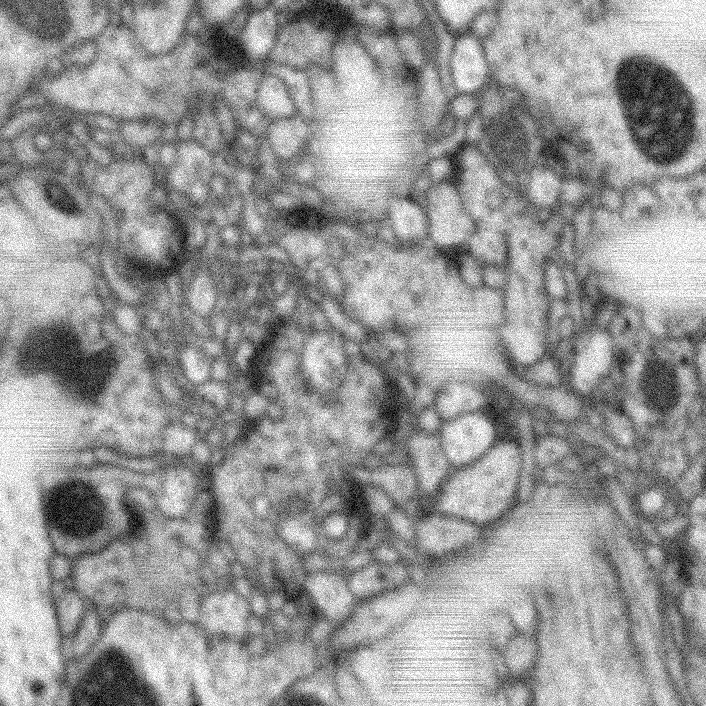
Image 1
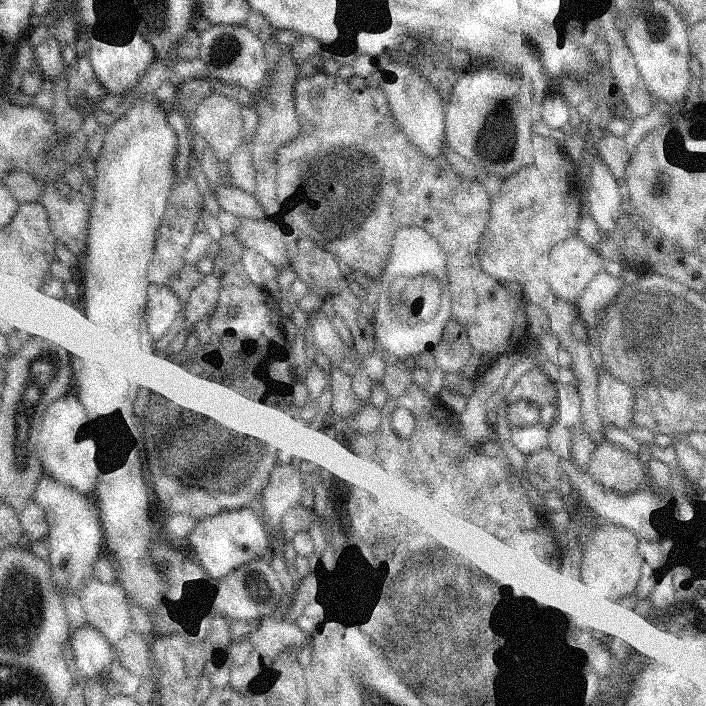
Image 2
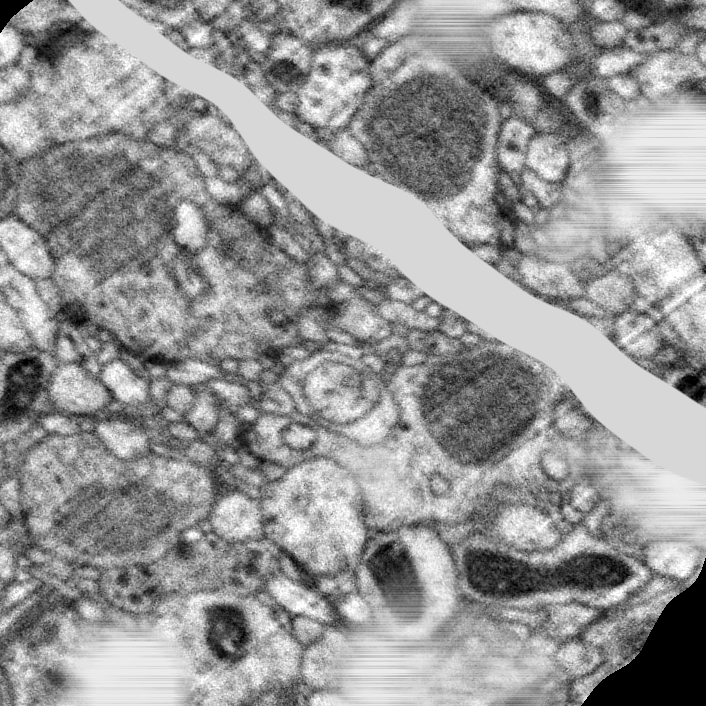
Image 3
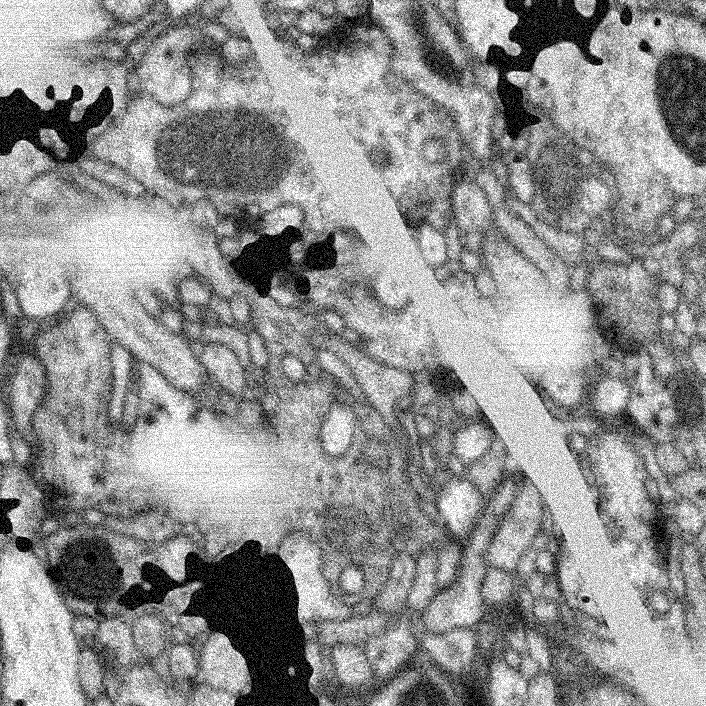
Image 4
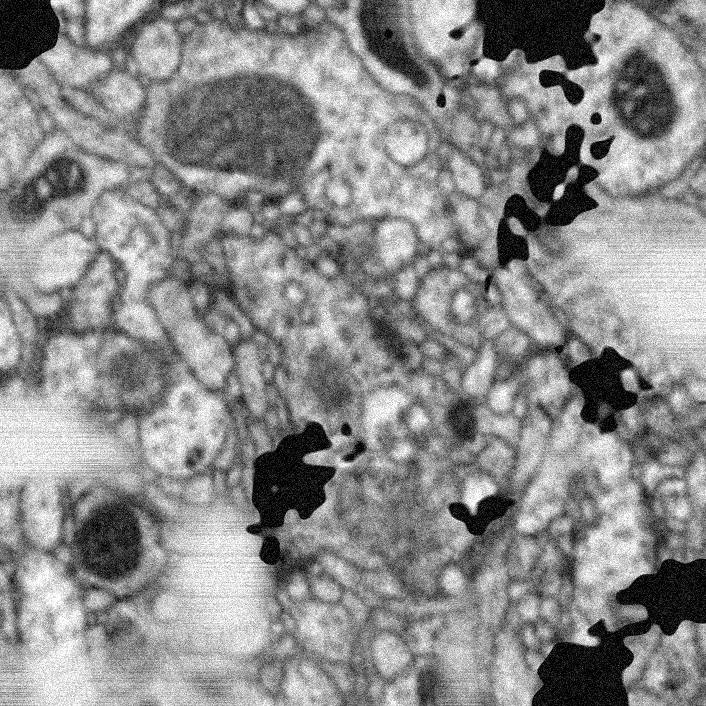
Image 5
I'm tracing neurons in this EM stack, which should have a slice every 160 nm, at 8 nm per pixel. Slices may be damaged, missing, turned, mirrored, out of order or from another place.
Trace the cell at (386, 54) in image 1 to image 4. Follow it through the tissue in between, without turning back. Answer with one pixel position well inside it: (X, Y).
(259, 135)

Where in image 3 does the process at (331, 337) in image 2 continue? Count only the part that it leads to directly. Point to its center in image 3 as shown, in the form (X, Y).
(400, 313)

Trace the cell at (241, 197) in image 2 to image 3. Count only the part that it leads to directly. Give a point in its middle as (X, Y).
(614, 291)

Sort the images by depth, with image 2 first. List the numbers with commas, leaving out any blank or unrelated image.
2, 3, 5, 4, 1

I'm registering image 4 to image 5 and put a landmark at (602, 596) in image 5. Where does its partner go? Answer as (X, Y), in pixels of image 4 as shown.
(590, 626)

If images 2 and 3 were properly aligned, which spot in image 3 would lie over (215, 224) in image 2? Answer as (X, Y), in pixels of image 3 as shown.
(562, 260)

